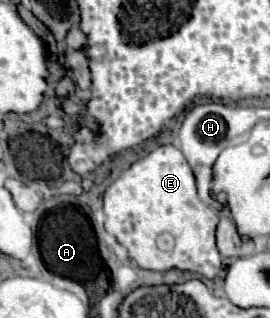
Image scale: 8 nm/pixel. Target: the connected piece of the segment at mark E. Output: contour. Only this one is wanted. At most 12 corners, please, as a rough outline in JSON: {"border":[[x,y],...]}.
{"border":[[163,145],[105,191],[141,269],[215,279],[217,213]]}

